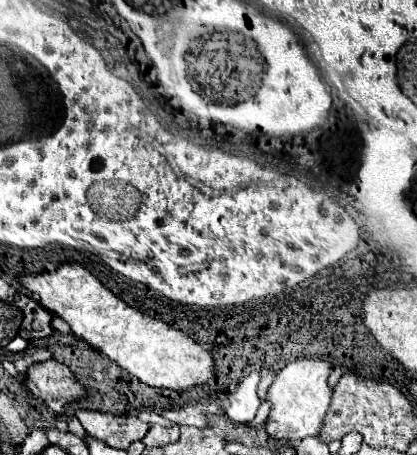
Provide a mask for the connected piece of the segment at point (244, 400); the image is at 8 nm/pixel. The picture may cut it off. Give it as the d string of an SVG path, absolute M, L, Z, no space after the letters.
M251 372L239 386L237 390L229 396L231 404L227 408L227 416L239 424L249 424L257 410L259 410L259 396L257 396L257 384L259 384L261 374Z

